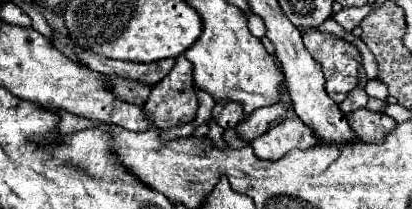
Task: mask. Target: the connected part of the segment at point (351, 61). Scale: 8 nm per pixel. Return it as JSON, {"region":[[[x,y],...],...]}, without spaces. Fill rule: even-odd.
{"region":[[[309,31],[303,43],[311,57],[321,65],[327,79],[327,95],[341,103],[359,81],[359,65],[363,57],[355,45],[329,33]]]}

